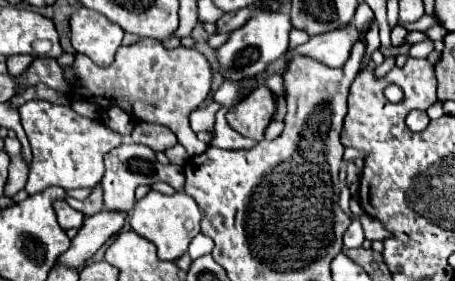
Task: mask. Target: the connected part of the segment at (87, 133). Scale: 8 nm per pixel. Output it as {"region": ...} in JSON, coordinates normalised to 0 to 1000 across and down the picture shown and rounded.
{"region":[[[88,352],[57,359],[44,381],[44,438],[75,544],[57,651],[57,680],[66,694],[110,658],[127,658],[136,673],[207,665],[229,623],[229,552],[268,509],[268,488],[224,423],[185,423],[154,374],[123,374]]]}

